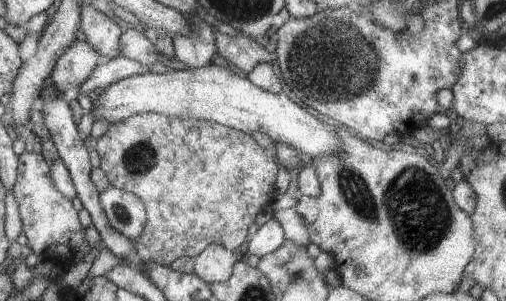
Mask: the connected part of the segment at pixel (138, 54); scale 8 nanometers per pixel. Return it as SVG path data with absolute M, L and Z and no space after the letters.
M129 28L121 33L119 39L121 54L143 64L163 61L163 55L156 46L148 40L147 33L139 28Z

